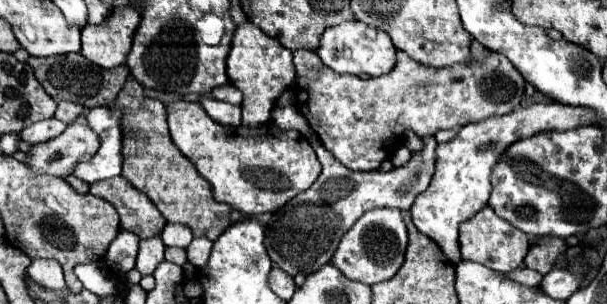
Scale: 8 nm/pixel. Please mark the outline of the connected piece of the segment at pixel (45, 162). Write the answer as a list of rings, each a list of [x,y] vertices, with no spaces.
[[[80,115],[67,129],[45,143],[31,145],[27,165],[33,173],[49,177],[69,177],[77,163],[89,161],[99,149],[97,135],[89,129],[85,115]]]

